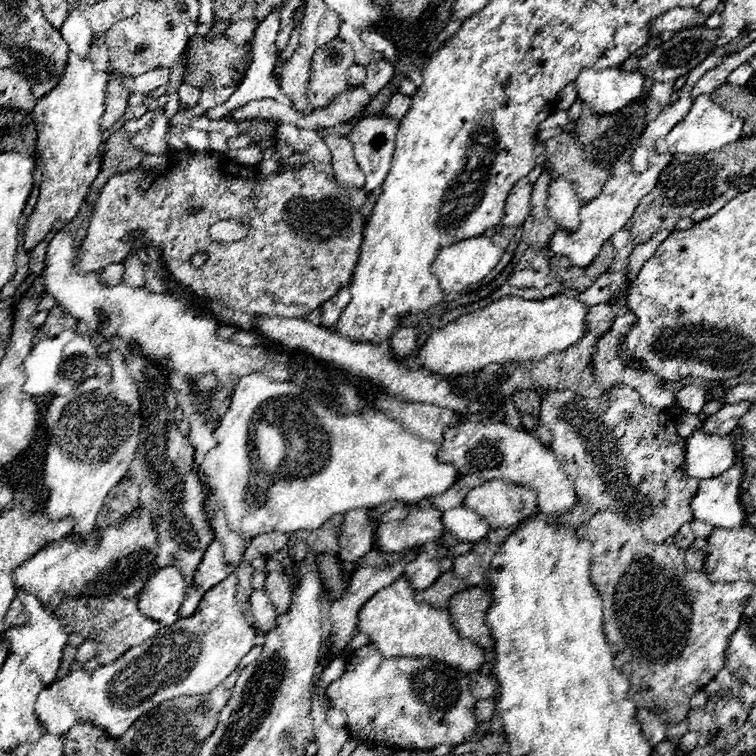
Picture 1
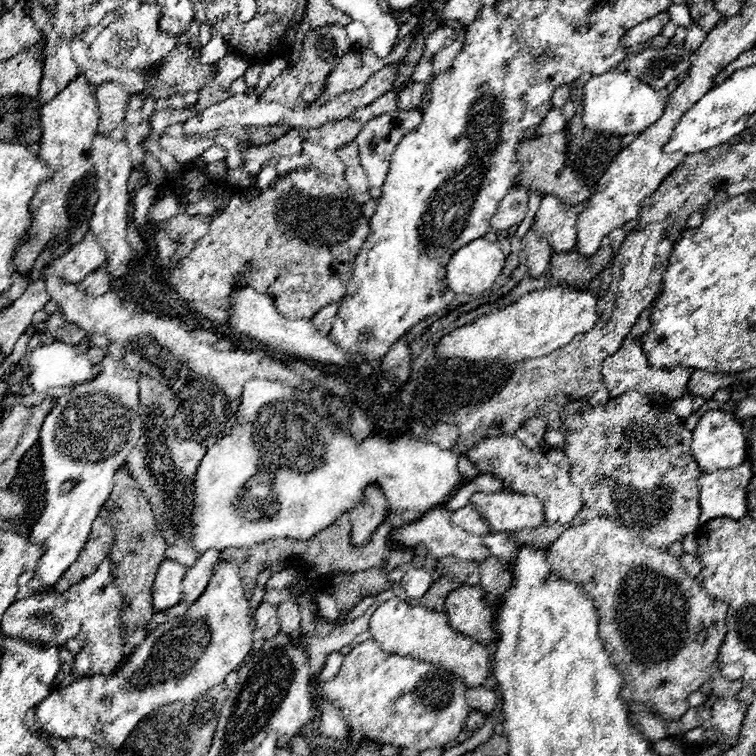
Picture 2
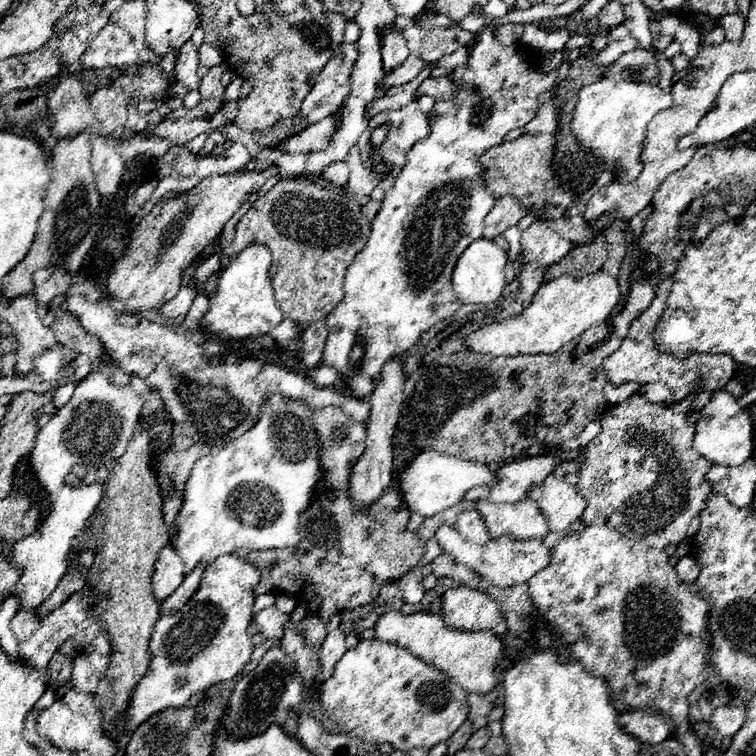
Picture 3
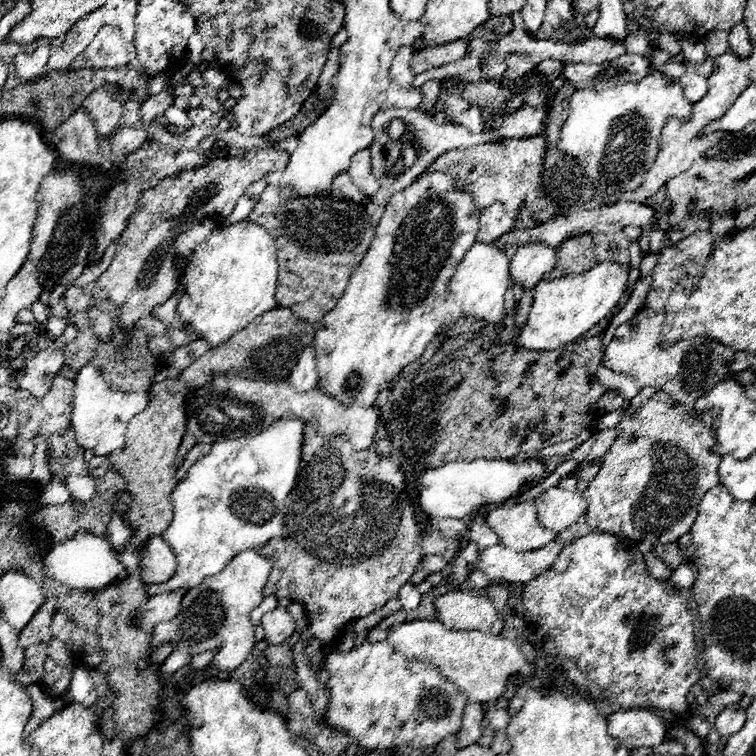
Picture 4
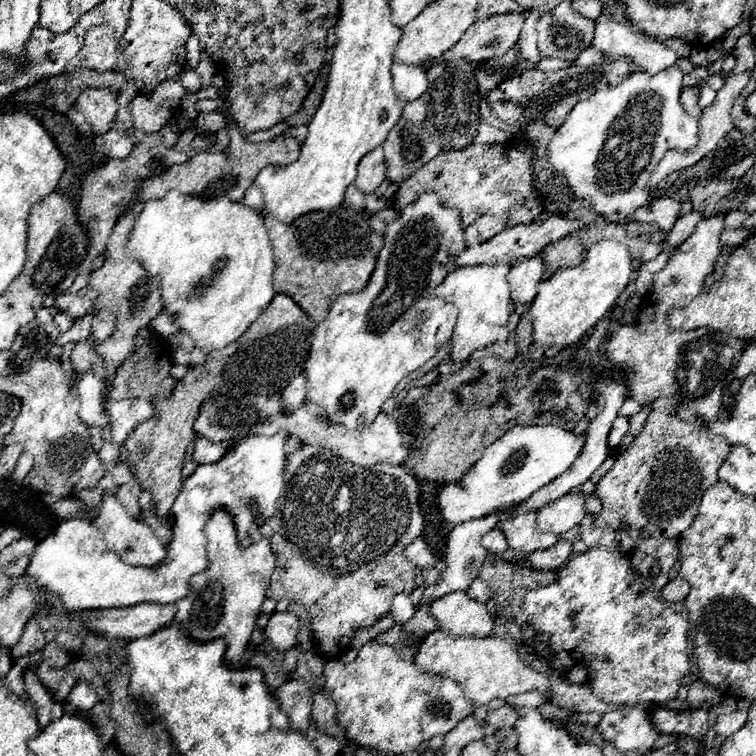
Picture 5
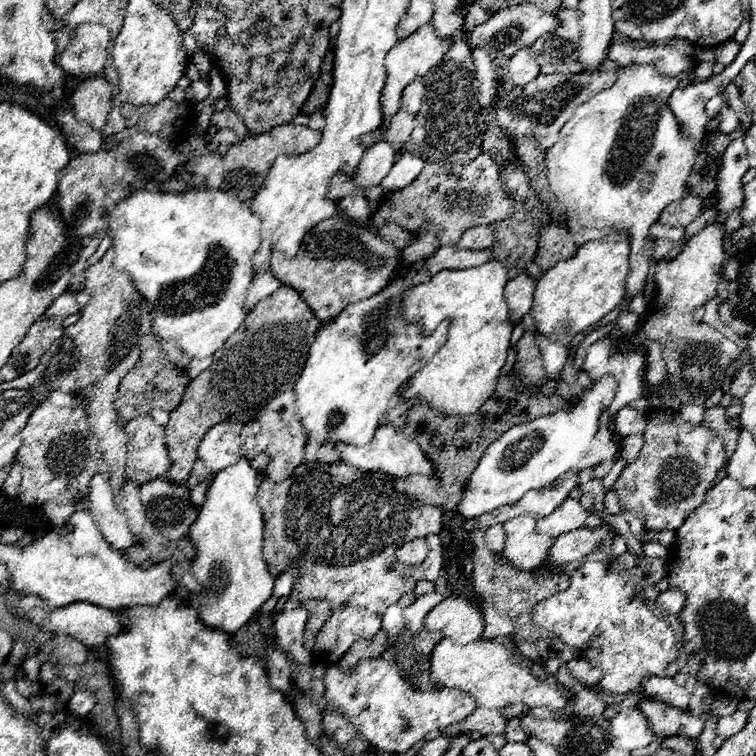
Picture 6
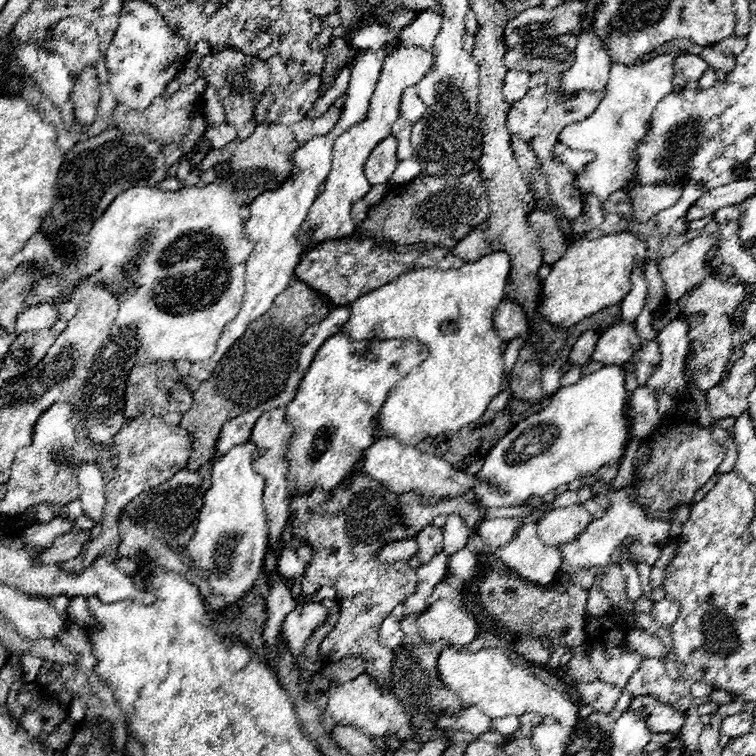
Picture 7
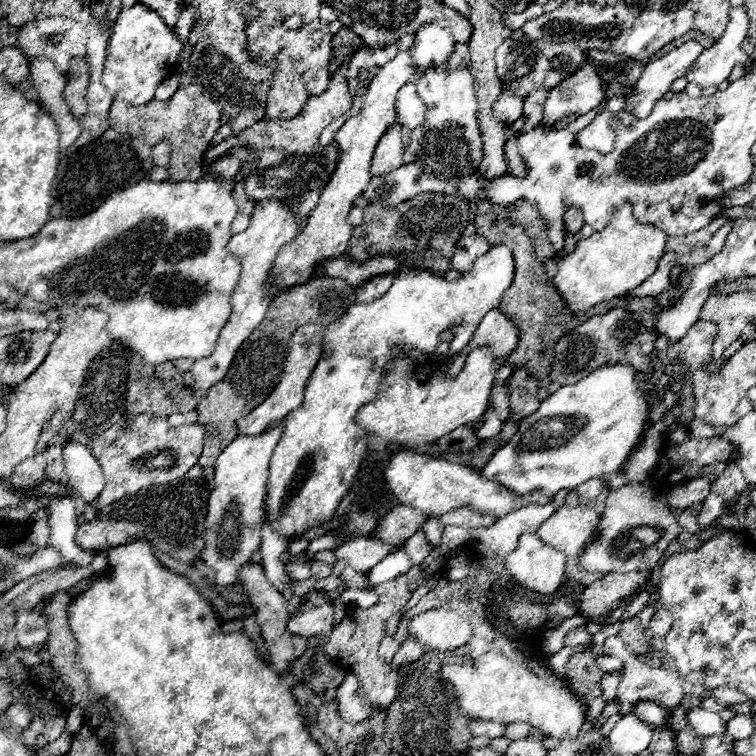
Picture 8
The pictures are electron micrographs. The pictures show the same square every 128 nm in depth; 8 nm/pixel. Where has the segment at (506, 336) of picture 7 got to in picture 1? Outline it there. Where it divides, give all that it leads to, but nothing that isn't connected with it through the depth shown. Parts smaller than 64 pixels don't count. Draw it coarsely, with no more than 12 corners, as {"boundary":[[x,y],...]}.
{"boundary":[[564,180],[548,188],[546,212],[558,230],[576,232],[580,200]]}

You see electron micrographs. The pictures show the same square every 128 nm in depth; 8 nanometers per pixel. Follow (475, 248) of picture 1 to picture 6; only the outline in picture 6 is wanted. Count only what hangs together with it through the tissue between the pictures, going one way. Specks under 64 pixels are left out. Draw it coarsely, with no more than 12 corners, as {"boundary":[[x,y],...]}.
{"boundary":[[496,260],[440,270],[402,294],[432,362],[400,386],[442,416],[496,390],[512,324]]}

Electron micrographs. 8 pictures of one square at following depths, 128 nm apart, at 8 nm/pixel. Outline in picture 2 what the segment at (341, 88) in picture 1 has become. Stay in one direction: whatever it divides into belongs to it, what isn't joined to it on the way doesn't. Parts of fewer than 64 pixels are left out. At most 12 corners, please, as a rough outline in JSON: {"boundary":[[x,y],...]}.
{"boundary":[[344,26],[306,34],[302,54],[258,100],[312,102],[352,48]]}

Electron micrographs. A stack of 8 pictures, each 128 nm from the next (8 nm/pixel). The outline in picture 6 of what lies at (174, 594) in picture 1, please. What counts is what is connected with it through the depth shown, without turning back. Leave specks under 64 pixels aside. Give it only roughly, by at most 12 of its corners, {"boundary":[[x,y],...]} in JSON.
{"boundary":[[102,474],[90,478],[84,502],[110,546],[134,544]]}

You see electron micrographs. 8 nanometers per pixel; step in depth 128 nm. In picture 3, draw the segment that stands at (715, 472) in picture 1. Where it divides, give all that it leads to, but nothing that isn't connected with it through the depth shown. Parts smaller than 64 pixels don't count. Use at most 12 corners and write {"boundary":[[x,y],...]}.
{"boundary":[[724,388],[696,422],[694,450],[740,466],[754,452],[754,424]]}

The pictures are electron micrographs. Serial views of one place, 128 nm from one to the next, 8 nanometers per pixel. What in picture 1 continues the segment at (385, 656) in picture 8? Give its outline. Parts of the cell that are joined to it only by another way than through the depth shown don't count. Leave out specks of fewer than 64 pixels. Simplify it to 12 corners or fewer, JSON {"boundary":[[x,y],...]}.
{"boundary":[[432,544],[422,546],[404,568],[414,590],[426,590],[440,576]]}

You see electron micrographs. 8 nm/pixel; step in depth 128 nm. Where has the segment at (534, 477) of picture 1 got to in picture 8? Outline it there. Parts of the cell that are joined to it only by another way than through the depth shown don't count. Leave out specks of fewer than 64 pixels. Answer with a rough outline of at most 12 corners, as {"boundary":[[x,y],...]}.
{"boundary":[[562,506],[536,534],[578,558],[600,536],[590,506]]}

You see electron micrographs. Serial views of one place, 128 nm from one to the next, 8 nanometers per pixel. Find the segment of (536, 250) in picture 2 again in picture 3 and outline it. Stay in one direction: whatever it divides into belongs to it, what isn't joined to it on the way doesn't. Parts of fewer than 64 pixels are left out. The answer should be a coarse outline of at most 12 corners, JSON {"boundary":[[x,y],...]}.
{"boundary":[[524,266],[520,274],[520,298],[524,308],[542,286],[544,268]]}

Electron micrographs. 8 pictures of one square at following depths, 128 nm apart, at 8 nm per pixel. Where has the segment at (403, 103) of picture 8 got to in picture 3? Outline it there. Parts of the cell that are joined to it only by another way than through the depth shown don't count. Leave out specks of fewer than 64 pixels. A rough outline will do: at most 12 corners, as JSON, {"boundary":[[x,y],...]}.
{"boundary":[[382,32],[386,72],[398,68],[410,50],[400,32]]}

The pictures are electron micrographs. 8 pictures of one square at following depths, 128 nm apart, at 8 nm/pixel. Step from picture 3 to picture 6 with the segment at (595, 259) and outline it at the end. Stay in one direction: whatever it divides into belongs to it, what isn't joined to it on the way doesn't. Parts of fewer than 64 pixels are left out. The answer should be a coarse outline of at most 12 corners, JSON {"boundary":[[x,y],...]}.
{"boundary":[[548,222],[540,230],[536,264],[546,272],[574,256],[566,226]]}

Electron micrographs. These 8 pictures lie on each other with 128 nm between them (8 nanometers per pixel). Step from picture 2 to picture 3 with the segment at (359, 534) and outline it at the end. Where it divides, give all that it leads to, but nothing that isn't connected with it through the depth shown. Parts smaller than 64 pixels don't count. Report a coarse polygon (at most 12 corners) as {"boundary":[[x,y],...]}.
{"boundary":[[386,362],[370,396],[366,452],[350,494],[370,506],[392,484],[392,438],[406,380]]}

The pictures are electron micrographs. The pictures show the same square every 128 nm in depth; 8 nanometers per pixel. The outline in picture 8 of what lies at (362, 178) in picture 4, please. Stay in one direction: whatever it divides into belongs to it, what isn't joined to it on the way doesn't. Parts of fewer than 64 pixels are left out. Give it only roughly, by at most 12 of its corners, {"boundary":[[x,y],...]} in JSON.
{"boundary":[[394,122],[376,144],[370,174],[402,166],[402,126]]}

